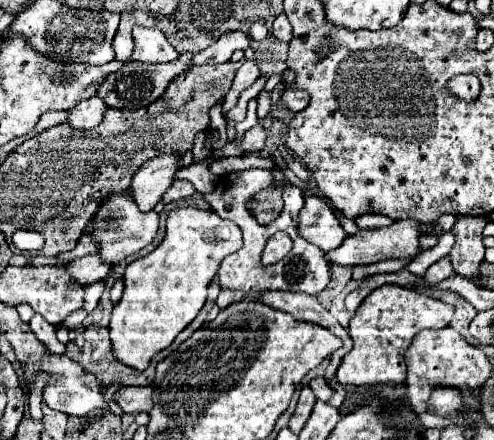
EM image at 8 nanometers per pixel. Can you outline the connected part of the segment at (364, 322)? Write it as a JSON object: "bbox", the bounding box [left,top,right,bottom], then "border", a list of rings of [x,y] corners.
{"bbox":[337,285,453,385],"border":[[[383,285],[369,293],[349,321],[349,335],[353,339],[351,353],[345,355],[337,369],[341,385],[377,385],[377,383],[403,383],[407,367],[403,355],[413,337],[423,329],[447,327],[453,317],[453,305],[433,299],[425,293],[405,289],[399,285]]]}

